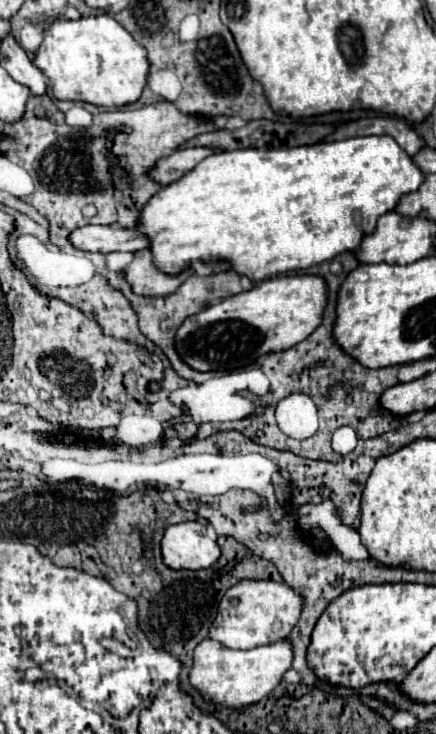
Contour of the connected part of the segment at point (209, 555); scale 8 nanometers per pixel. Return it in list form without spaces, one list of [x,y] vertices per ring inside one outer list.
[[[198,520],[166,528],[162,538],[162,558],[174,570],[200,570],[220,558],[220,546],[208,536],[206,524]]]

